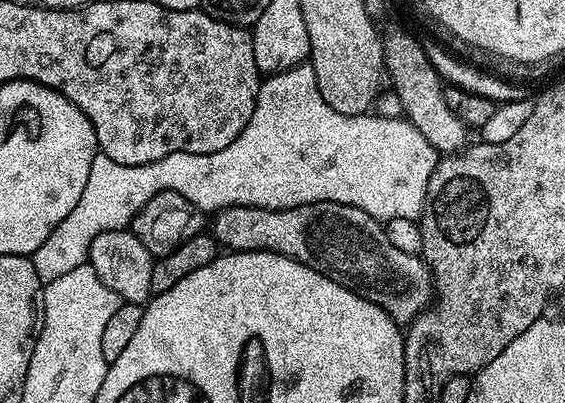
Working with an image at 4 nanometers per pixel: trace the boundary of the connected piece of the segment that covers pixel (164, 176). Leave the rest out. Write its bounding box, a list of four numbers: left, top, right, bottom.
[34,62,439,284]

